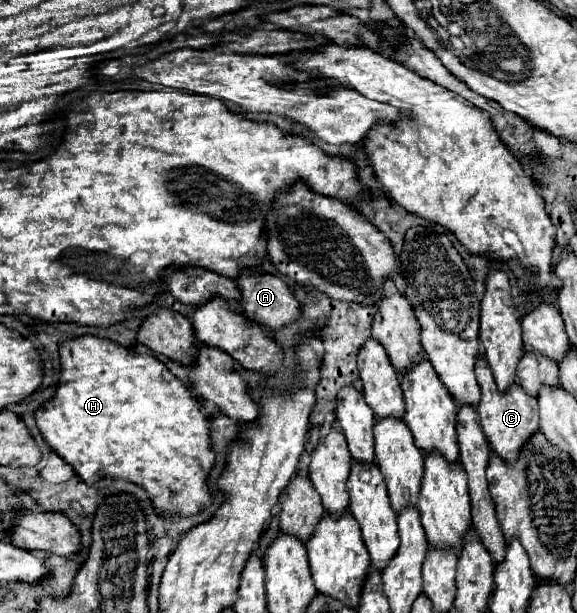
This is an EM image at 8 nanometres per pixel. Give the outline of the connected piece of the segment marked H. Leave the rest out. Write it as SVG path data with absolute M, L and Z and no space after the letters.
M76 335L60 341L58 355L62 381L54 387L54 397L34 413L44 441L70 463L86 483L96 483L102 477L132 481L148 491L152 505L162 513L180 513L188 517L204 509L210 503L206 477L214 465L208 435L210 425L186 385L154 355L140 355L130 347L94 335Z

